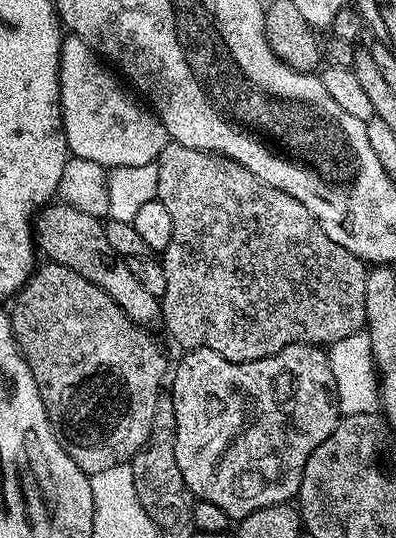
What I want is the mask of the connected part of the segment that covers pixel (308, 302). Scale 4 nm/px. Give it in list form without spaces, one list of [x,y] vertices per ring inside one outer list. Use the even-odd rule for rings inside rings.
[[[170,141],[163,149],[161,156],[157,158],[155,164],[158,173],[158,189],[156,199],[163,201],[163,206],[167,209],[167,213],[171,213],[171,245],[167,245],[167,249],[163,253],[163,262],[165,264],[165,272],[167,273],[167,289],[164,295],[160,296],[161,301],[161,323],[163,327],[169,330],[169,335],[175,342],[181,346],[181,349],[192,349],[194,347],[206,347],[215,353],[219,353],[224,359],[230,359],[233,363],[250,363],[256,359],[263,357],[271,357],[275,353],[279,353],[279,349],[283,349],[287,345],[295,345],[296,343],[312,343],[314,345],[331,345],[335,341],[343,341],[343,337],[351,337],[351,333],[362,330],[366,326],[365,321],[365,294],[367,293],[367,281],[365,275],[359,273],[356,275],[359,260],[357,256],[352,255],[347,249],[343,249],[343,245],[335,245],[335,241],[331,241],[331,237],[327,237],[327,233],[323,233],[323,229],[319,225],[319,221],[315,221],[315,217],[311,217],[311,213],[307,213],[307,209],[303,205],[299,205],[299,201],[295,201],[295,197],[291,197],[291,193],[283,193],[283,189],[275,189],[271,185],[267,185],[263,181],[259,181],[259,177],[255,177],[255,173],[251,173],[243,165],[239,165],[235,160],[228,159],[225,155],[214,155],[212,151],[200,151],[199,149],[191,149],[187,145],[179,145]]]

